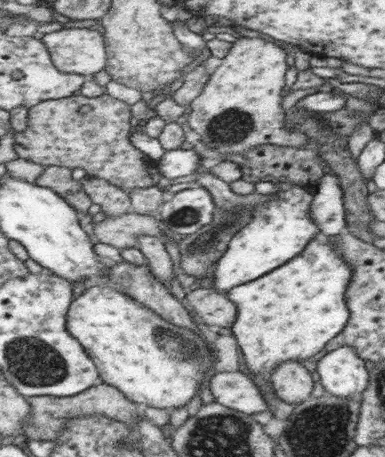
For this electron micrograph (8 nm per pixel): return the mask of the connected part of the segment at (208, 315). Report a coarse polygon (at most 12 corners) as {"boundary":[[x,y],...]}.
{"boundary":[[193,286],[183,303],[207,326],[231,327],[236,304]]}

